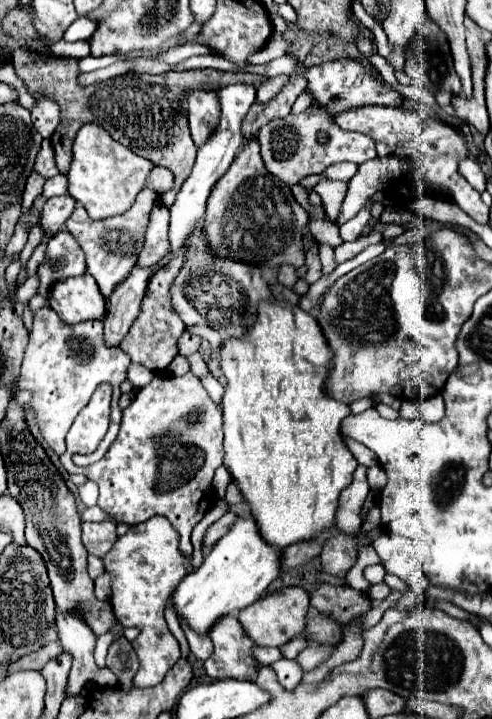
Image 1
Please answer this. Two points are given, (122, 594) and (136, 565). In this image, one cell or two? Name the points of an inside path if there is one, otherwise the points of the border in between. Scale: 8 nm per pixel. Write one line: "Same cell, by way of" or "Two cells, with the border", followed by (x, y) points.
Same cell, by way of (131, 581)

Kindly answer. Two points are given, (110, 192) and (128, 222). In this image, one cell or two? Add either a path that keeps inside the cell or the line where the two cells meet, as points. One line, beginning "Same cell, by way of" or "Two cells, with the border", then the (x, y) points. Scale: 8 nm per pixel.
Two cells, with the border (77, 205), (83, 206), (87, 210), (89, 217), (94, 220), (114, 217), (128, 211), (133, 206), (133, 203), (135, 203), (137, 195), (146, 186)

